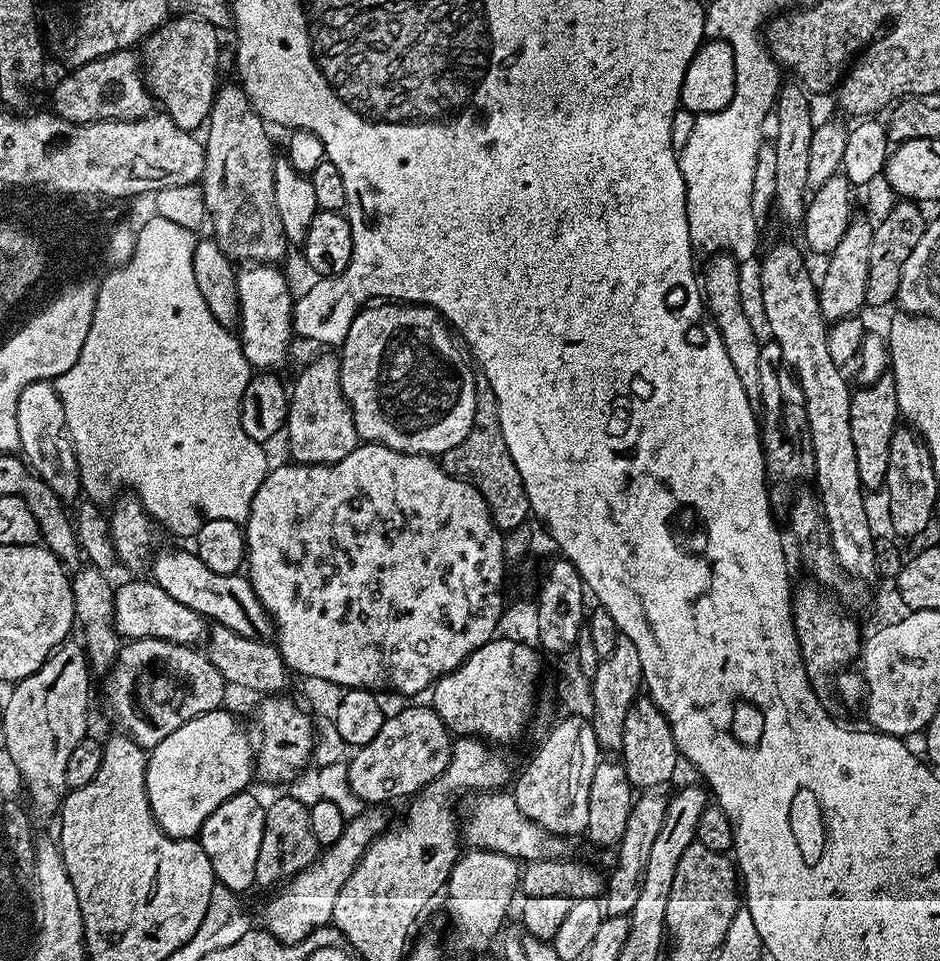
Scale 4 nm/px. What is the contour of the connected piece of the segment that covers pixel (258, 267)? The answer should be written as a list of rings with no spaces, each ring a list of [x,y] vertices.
[[[253,263],[236,274],[236,290],[240,303],[238,335],[249,364],[256,370],[280,370],[288,356],[288,347],[294,341],[292,305],[294,292],[288,289],[288,280],[271,264]]]

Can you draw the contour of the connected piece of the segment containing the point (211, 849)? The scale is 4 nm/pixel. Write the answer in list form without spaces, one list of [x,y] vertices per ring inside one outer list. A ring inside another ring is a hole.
[[[248,790],[234,794],[206,818],[198,833],[200,845],[210,858],[210,866],[214,866],[216,883],[237,894],[244,894],[248,887],[256,884],[260,836],[264,832],[262,816],[257,808]]]

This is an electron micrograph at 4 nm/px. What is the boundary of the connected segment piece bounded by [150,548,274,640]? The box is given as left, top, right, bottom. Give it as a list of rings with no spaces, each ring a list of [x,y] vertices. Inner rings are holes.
[[[164,548],[155,553],[150,561],[150,579],[162,586],[170,598],[190,606],[205,621],[221,624],[246,638],[268,640],[273,635],[272,617],[262,606],[258,594],[254,594],[252,584],[244,574],[214,574],[214,570],[203,564],[195,551],[183,552],[180,548]]]

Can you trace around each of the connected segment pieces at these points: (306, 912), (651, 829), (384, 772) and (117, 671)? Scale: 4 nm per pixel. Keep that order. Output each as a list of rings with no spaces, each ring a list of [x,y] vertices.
[[[364,810],[360,816],[347,821],[344,832],[338,842],[327,845],[322,855],[309,868],[303,868],[296,876],[291,877],[283,885],[281,896],[272,896],[264,908],[263,927],[267,932],[284,944],[303,945],[310,933],[325,927],[334,914],[334,901],[338,898],[338,890],[346,886],[346,878],[354,874],[354,866],[362,858],[364,851],[372,841],[385,831],[384,816],[380,810]]]
[[[644,790],[633,801],[629,821],[626,822],[625,833],[617,845],[618,866],[612,876],[607,879],[606,889],[602,894],[605,916],[628,916],[638,902],[641,894],[642,877],[645,874],[647,859],[650,858],[650,849],[662,828],[662,821],[668,809],[669,797],[663,796],[660,790]]]
[[[430,706],[424,708],[404,708],[385,719],[382,730],[370,738],[351,754],[352,760],[347,761],[350,790],[368,806],[384,806],[387,800],[396,800],[399,796],[415,797],[424,791],[430,782],[434,782],[446,770],[452,760],[453,733],[448,731],[442,718]]]
[[[151,636],[141,640],[129,640],[121,643],[120,652],[116,655],[115,662],[108,669],[104,680],[104,700],[116,719],[116,724],[121,733],[127,734],[130,739],[145,750],[151,750],[166,738],[166,734],[174,734],[178,726],[190,722],[190,718],[198,718],[207,712],[213,712],[225,702],[224,691],[226,685],[222,674],[208,661],[203,651],[187,644],[166,642]]]

